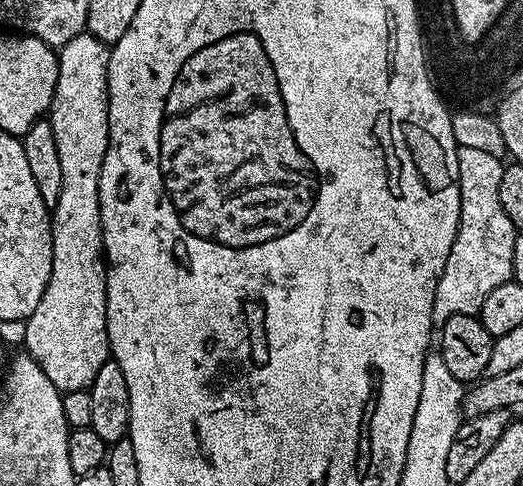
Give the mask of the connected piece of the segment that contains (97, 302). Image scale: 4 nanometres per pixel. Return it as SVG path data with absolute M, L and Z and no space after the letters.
M84 32L58 47L57 53L59 75L49 111L57 156L61 156L61 196L51 214L53 268L47 294L41 296L41 304L33 308L22 329L26 353L41 364L41 372L53 380L60 392L68 394L90 388L111 353L107 335L107 268L99 211L101 164L109 144L109 46Z

